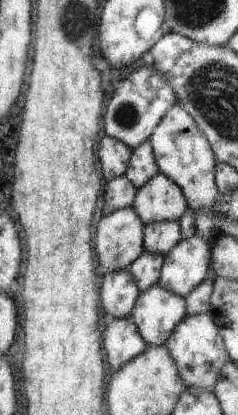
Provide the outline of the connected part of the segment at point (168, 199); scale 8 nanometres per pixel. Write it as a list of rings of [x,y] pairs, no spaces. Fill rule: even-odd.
[[[162,173],[149,178],[149,182],[137,188],[132,208],[144,224],[179,220],[187,210],[187,200],[179,186]]]

